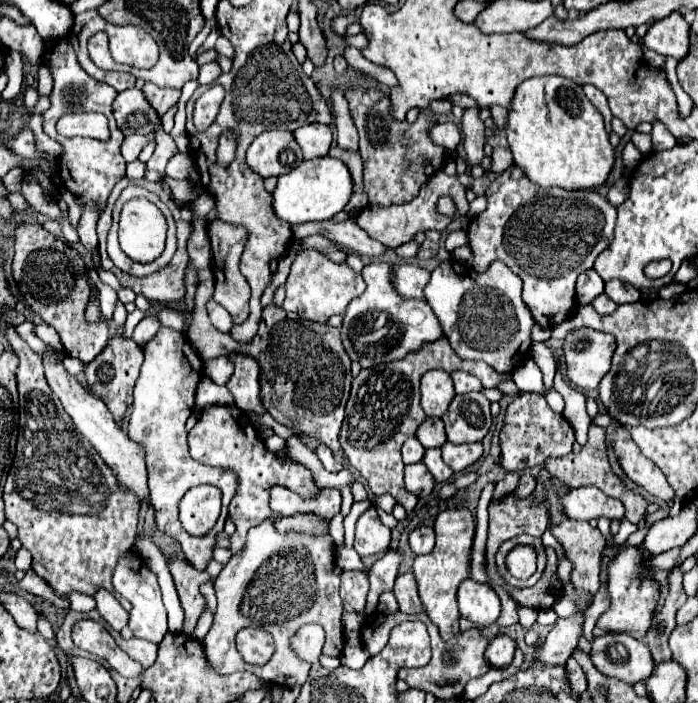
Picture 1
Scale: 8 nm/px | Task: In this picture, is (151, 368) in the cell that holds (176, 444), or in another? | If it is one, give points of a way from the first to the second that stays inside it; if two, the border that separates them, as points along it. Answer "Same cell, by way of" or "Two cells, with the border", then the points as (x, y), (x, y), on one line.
Same cell, by way of (168, 406)

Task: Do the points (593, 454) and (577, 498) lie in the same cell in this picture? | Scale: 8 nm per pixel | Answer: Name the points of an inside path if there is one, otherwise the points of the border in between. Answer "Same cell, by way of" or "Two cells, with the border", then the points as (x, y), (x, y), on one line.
Two cells, with the border (568, 489), (583, 486), (598, 487), (605, 495), (622, 501), (625, 506), (624, 518)

